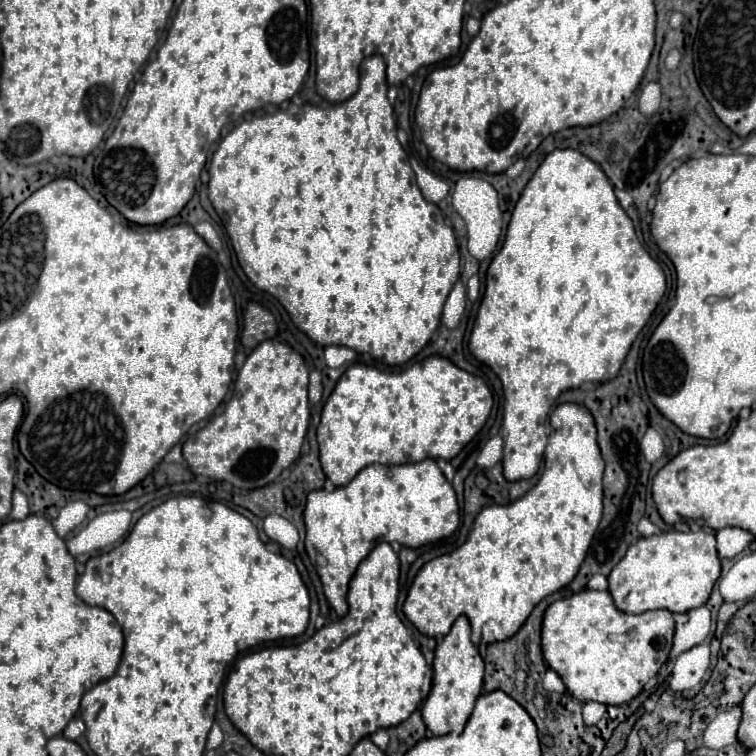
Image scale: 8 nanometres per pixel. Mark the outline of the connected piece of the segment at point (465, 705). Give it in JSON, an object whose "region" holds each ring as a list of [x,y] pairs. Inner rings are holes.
{"region":[[[461,616],[451,632],[439,640],[433,660],[433,688],[427,700],[421,706],[421,716],[425,726],[431,730],[433,736],[445,736],[445,734],[461,734],[467,718],[473,712],[473,706],[477,698],[481,696],[483,688],[483,660],[479,656],[479,650],[471,642],[471,626],[465,616]]]}

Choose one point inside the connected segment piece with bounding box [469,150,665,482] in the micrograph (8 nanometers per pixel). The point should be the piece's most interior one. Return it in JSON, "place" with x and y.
{"place":[565,297]}

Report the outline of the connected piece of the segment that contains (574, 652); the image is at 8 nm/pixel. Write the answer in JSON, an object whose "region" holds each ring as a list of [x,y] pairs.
{"region":[[[581,590],[569,598],[561,598],[553,602],[543,618],[541,630],[541,648],[543,656],[549,662],[549,668],[555,670],[567,692],[579,702],[599,702],[599,704],[627,704],[637,694],[641,694],[643,686],[659,672],[659,668],[667,662],[675,636],[675,620],[669,610],[649,610],[643,614],[625,614],[615,608],[609,592],[597,590]]]}

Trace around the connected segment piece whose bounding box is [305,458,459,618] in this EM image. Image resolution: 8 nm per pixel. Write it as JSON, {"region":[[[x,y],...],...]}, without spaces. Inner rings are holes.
{"region":[[[427,458],[417,464],[401,464],[401,466],[367,466],[361,470],[347,486],[335,488],[333,492],[327,490],[315,490],[307,496],[305,506],[305,526],[307,526],[307,538],[305,548],[311,556],[311,562],[315,564],[317,554],[327,558],[325,566],[317,566],[319,578],[323,582],[323,590],[327,596],[329,606],[337,612],[339,618],[347,614],[347,590],[349,582],[355,576],[359,564],[369,556],[369,552],[377,546],[377,542],[399,542],[407,548],[421,548],[431,542],[439,542],[447,536],[451,536],[459,526],[459,506],[457,496],[451,488],[451,484],[445,480],[441,470],[437,468],[435,460]]]}

